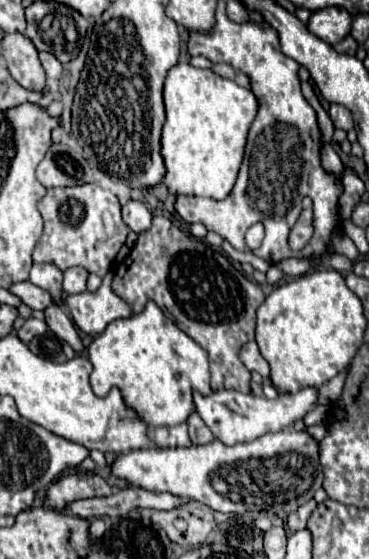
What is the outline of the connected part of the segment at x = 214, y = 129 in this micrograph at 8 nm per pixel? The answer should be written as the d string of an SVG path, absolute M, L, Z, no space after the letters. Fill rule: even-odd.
M180 61L168 71L164 83L166 123L160 139L160 155L166 165L162 183L172 195L198 195L222 201L230 195L242 157L248 129L258 103L250 89L222 79L210 69L196 69Z

